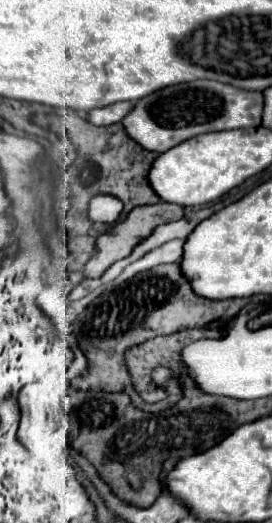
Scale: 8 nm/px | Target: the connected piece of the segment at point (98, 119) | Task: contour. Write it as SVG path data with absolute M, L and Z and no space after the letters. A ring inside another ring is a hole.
M115 102L103 108L93 108L87 114L87 122L91 122L93 126L109 126L119 122L131 108L133 108L133 102Z

